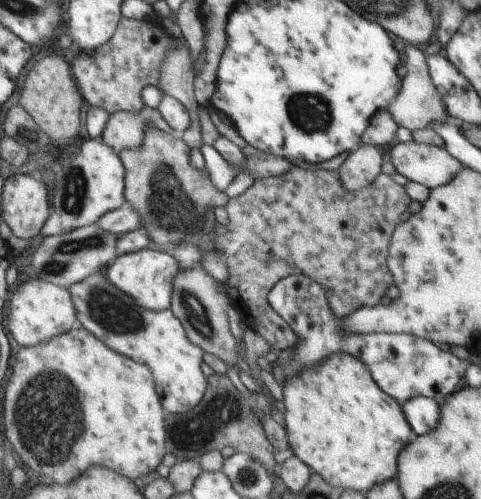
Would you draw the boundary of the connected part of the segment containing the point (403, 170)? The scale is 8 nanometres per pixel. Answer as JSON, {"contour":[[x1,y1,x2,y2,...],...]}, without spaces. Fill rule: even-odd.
{"contour":[[414,141,396,142,391,147,390,155,399,174,429,189,448,184,461,168,465,168,444,147]]}

